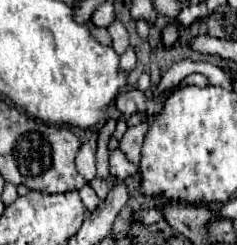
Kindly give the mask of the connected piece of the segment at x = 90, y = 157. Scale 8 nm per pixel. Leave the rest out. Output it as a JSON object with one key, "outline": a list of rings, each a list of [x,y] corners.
{"outline":[[[94,132],[86,142],[82,142],[76,156],[76,168],[88,182],[96,176],[96,140],[98,132]]]}

